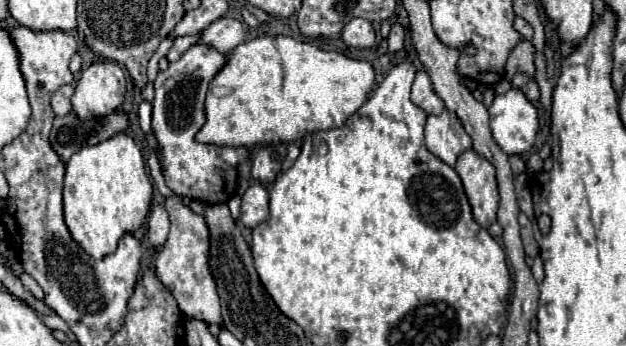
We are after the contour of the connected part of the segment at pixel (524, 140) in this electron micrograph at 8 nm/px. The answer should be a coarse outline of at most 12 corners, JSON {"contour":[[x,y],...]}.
{"contour":[[511,87],[493,99],[489,125],[507,155],[535,143],[539,117]]}

